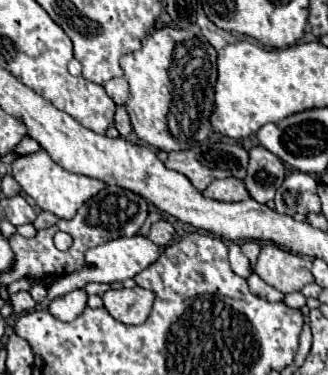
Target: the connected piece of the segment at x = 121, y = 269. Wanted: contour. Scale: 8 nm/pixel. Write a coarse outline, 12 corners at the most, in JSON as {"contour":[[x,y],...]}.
{"contour":[[146,236],[86,252],[80,272],[48,286],[44,306],[88,282],[124,282],[160,256]]}

